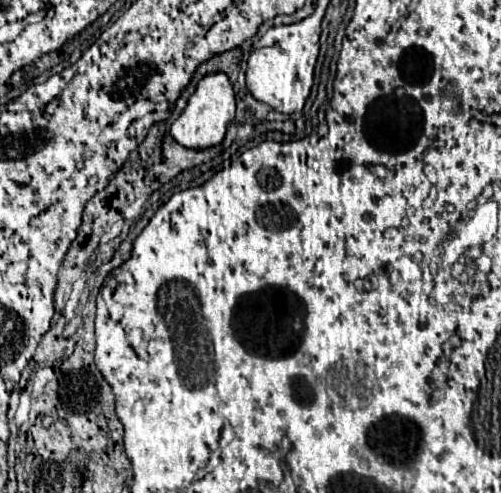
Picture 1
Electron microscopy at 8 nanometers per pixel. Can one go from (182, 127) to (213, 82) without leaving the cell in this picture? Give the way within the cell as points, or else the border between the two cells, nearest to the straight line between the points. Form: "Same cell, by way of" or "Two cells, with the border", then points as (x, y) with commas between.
Same cell, by way of (196, 104)

